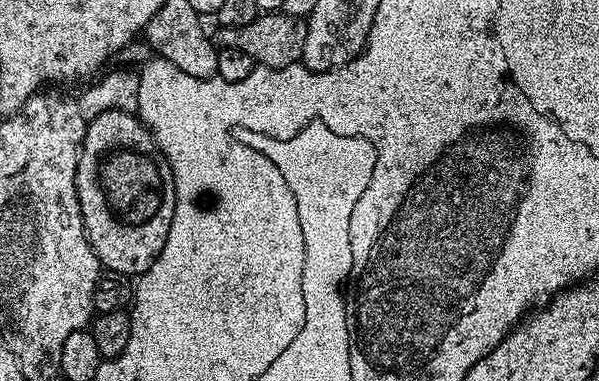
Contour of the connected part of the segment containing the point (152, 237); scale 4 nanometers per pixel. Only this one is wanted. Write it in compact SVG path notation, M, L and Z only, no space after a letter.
M110 111L88 122L83 147L79 150L75 188L81 205L83 228L100 264L108 271L128 277L143 275L149 265L153 265L167 240L175 208L175 186L166 155L157 153L155 139L138 114Z

